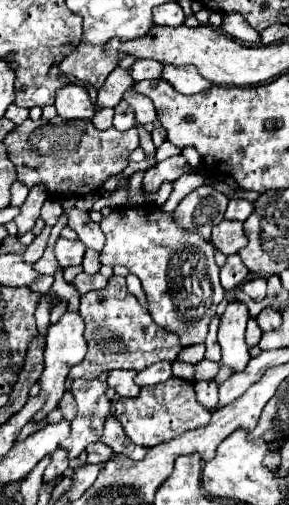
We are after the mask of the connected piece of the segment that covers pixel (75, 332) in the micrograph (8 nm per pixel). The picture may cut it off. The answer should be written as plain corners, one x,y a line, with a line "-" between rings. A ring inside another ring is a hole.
65,312
61,316
61,320
49,328
47,332
47,342
45,342
45,368
43,368
43,374
39,378
39,386
41,386
41,392
43,398
45,398
45,404
43,404
43,410
39,410
39,414
35,414
35,418
31,420
31,424
39,424
53,408
57,408
57,402
61,400
63,392
65,392
65,378
67,378
67,372
73,364
79,364
83,358
85,358
85,352
87,352
87,344
85,344
85,338
83,338
83,320
79,314
71,314
71,312

